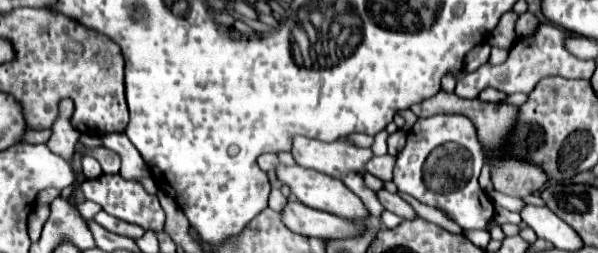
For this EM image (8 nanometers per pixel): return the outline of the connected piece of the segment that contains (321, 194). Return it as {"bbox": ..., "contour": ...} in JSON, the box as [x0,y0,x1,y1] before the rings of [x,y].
{"bbox":[276,164,370,222],"contour":[[[280,164],[276,168],[276,174],[278,178],[290,186],[292,194],[306,206],[310,208],[316,208],[316,210],[324,210],[324,212],[330,212],[330,214],[336,214],[340,218],[352,218],[354,222],[358,222],[358,218],[370,218],[368,214],[368,208],[360,202],[360,198],[356,198],[356,194],[352,194],[348,190],[348,186],[344,186],[344,182],[328,176],[328,174],[322,174],[322,172],[316,172],[316,170],[308,170],[308,168],[302,168],[302,166],[284,166]]]}

